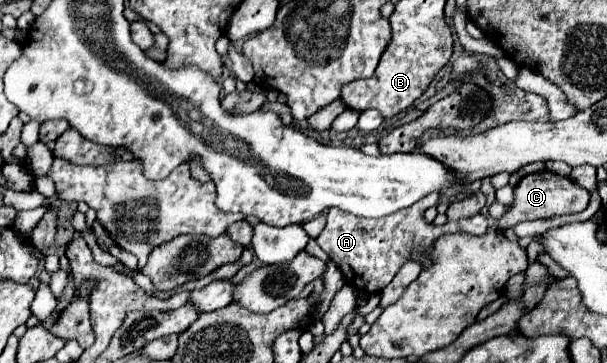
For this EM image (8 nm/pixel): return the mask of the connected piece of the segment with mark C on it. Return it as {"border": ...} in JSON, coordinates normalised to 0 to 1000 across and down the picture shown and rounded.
{"border":[[[888,471],[865,482],[852,515],[848,515],[848,576],[835,576],[835,587],[822,603],[822,631],[832,636],[842,620],[865,609],[865,603],[904,603],[918,592],[941,592],[954,587],[970,565],[970,526],[951,510],[944,493],[908,477],[908,471]]]}

